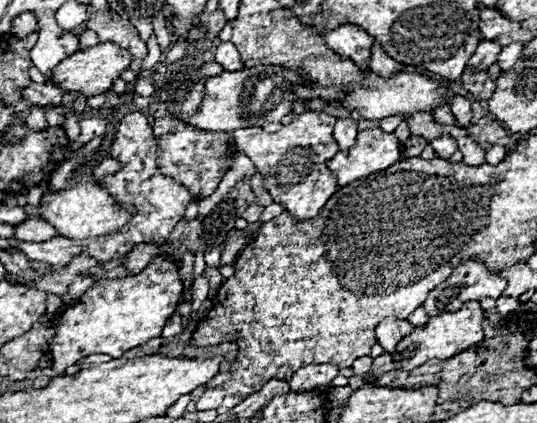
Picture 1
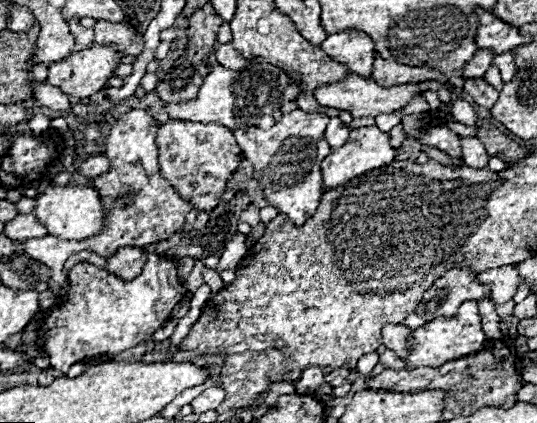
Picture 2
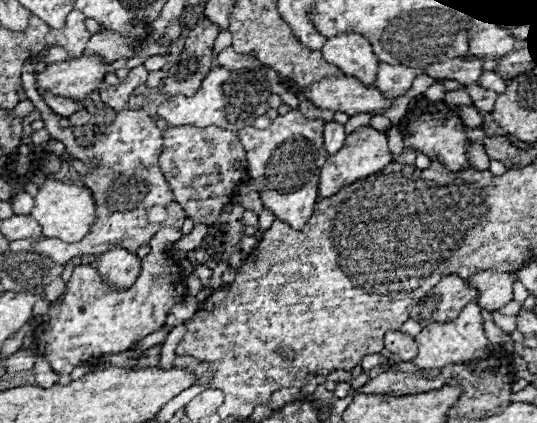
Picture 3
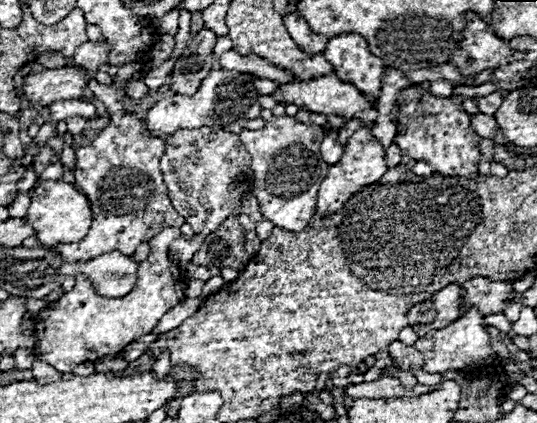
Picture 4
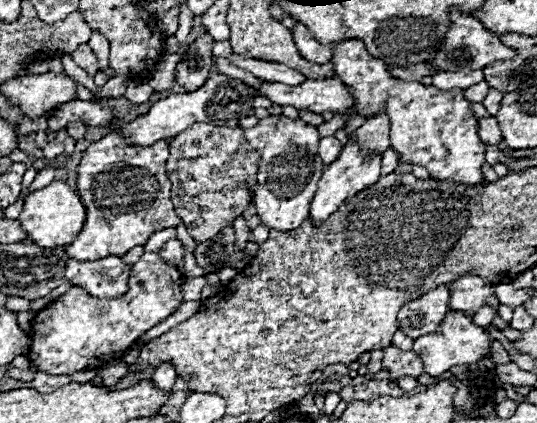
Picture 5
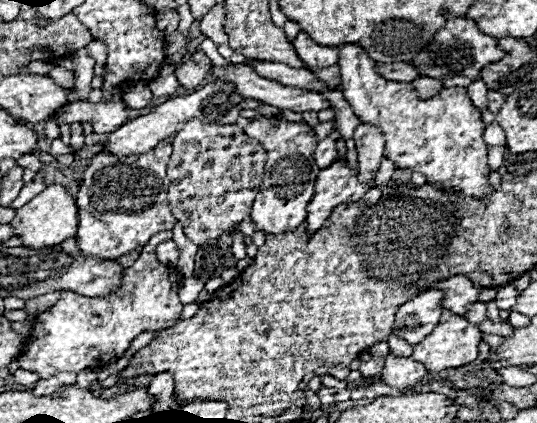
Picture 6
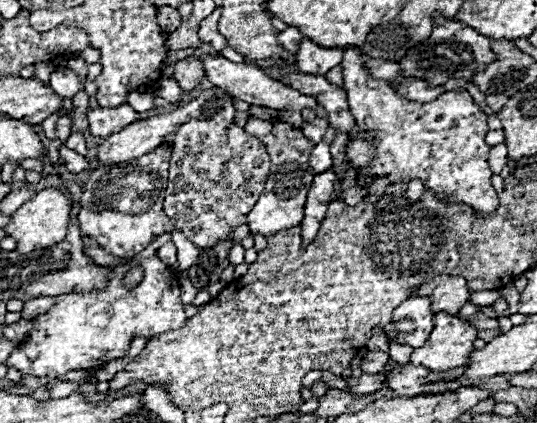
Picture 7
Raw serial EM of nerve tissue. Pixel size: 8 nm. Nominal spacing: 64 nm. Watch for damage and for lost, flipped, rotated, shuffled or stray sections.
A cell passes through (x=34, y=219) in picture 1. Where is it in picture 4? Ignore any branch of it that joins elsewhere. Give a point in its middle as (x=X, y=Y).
(x=11, y=234)

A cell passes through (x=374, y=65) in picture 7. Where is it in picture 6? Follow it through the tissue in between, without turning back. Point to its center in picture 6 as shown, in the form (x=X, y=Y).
(x=395, y=72)

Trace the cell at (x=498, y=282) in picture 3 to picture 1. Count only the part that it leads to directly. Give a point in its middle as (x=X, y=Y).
(x=521, y=280)

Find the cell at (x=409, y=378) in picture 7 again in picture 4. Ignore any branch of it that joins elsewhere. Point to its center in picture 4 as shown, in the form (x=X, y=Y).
(x=407, y=358)

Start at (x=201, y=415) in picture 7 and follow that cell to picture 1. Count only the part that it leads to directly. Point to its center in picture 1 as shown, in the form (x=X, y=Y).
(x=213, y=397)

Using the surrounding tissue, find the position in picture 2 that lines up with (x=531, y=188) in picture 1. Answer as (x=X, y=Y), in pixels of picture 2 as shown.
(x=529, y=190)

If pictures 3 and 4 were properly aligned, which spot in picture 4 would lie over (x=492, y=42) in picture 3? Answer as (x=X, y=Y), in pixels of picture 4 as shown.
(x=496, y=48)

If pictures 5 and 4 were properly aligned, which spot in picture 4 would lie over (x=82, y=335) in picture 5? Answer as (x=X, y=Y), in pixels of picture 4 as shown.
(x=82, y=333)

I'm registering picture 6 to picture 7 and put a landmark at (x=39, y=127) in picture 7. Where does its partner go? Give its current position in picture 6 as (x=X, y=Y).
(x=39, y=127)

